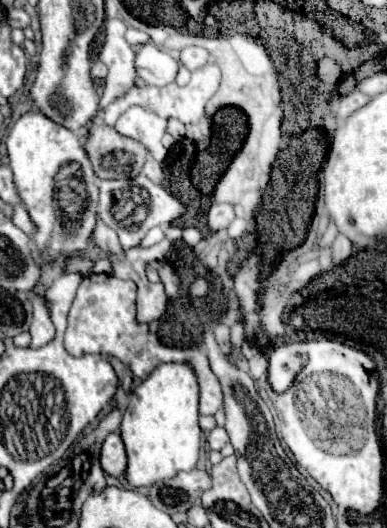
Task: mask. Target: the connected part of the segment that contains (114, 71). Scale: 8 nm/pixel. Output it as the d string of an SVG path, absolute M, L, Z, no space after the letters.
M107 18L105 20L105 44L101 48L99 60L109 68L109 74L105 78L103 94L101 94L101 106L99 114L105 110L107 104L113 100L125 96L127 90L135 88L135 52L125 42L125 22L119 18Z

